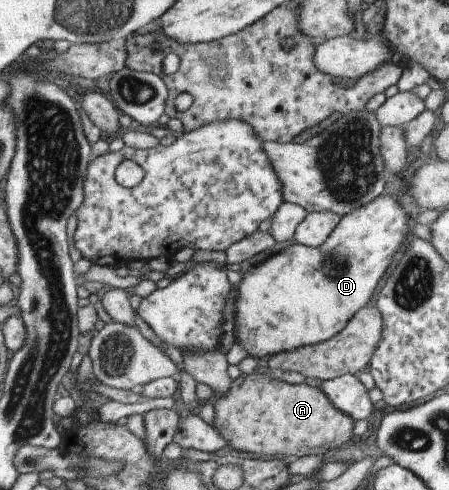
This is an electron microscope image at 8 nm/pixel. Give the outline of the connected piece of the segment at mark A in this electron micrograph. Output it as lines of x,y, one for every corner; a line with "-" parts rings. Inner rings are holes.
250,373
240,374
230,382
226,393
218,396
213,404
211,426
220,434
225,443
236,451
272,457
272,455
290,455
302,457
323,455
333,452
352,434
354,422
347,415
339,412
320,388
310,387
304,382
299,385
288,385
279,379
277,374

